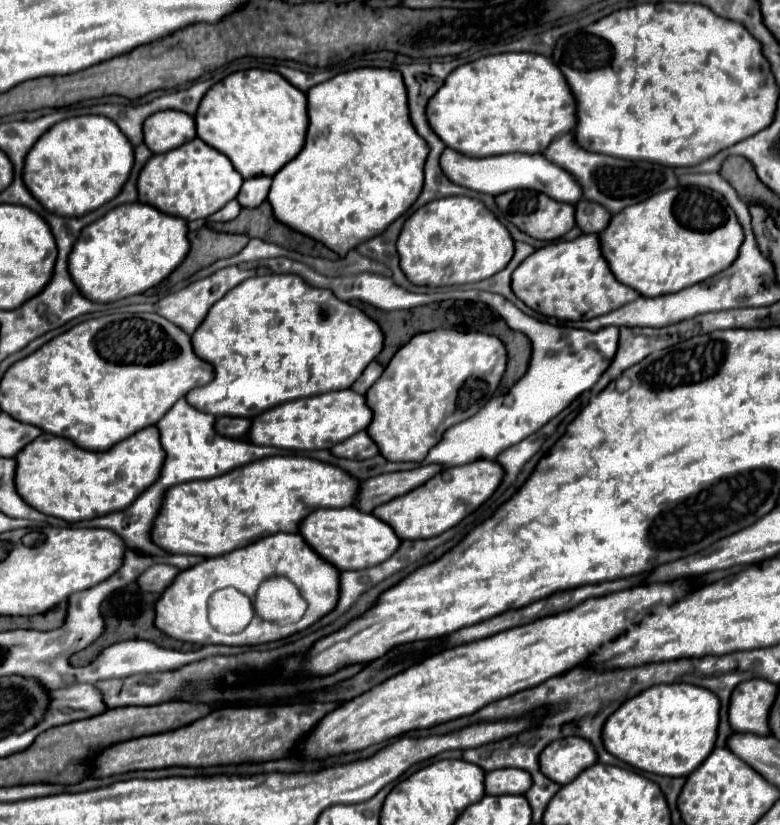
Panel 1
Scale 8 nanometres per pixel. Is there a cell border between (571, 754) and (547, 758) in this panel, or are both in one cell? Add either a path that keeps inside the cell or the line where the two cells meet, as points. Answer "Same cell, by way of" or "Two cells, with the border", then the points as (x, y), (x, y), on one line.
Same cell, by way of (557, 763)

